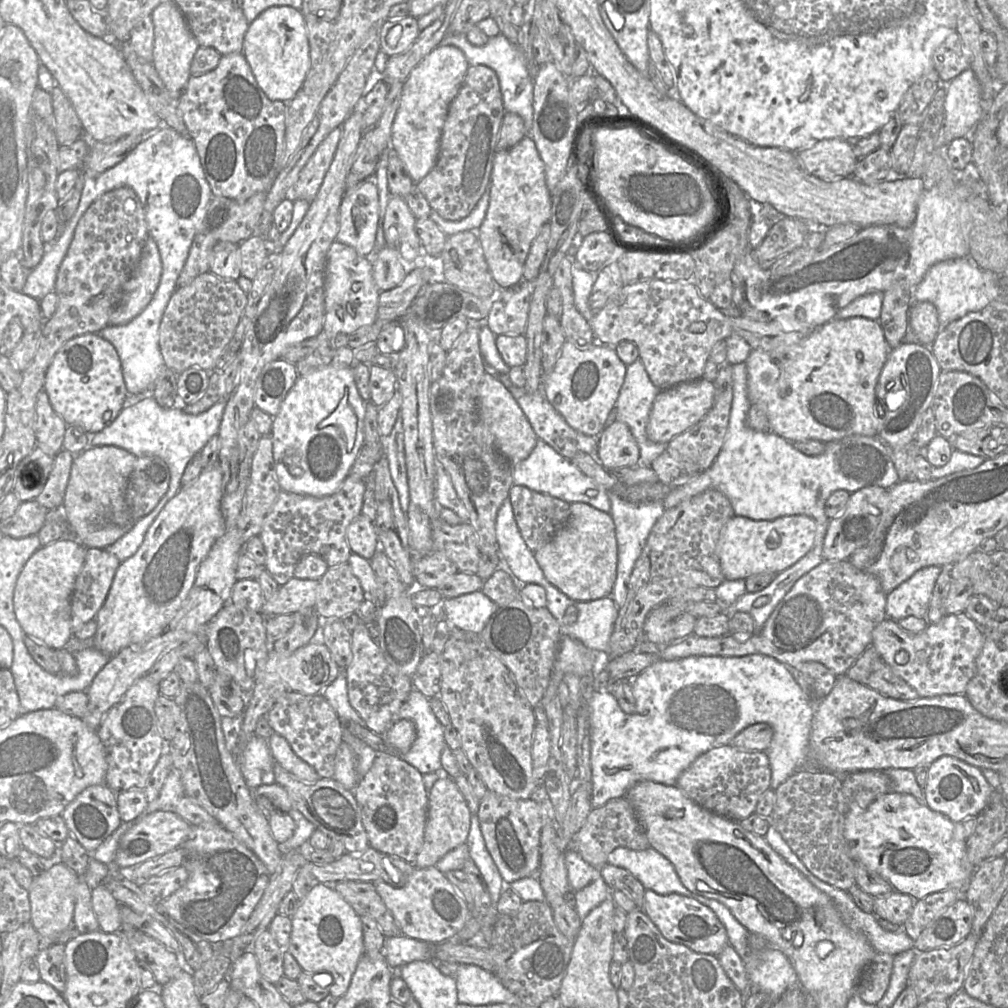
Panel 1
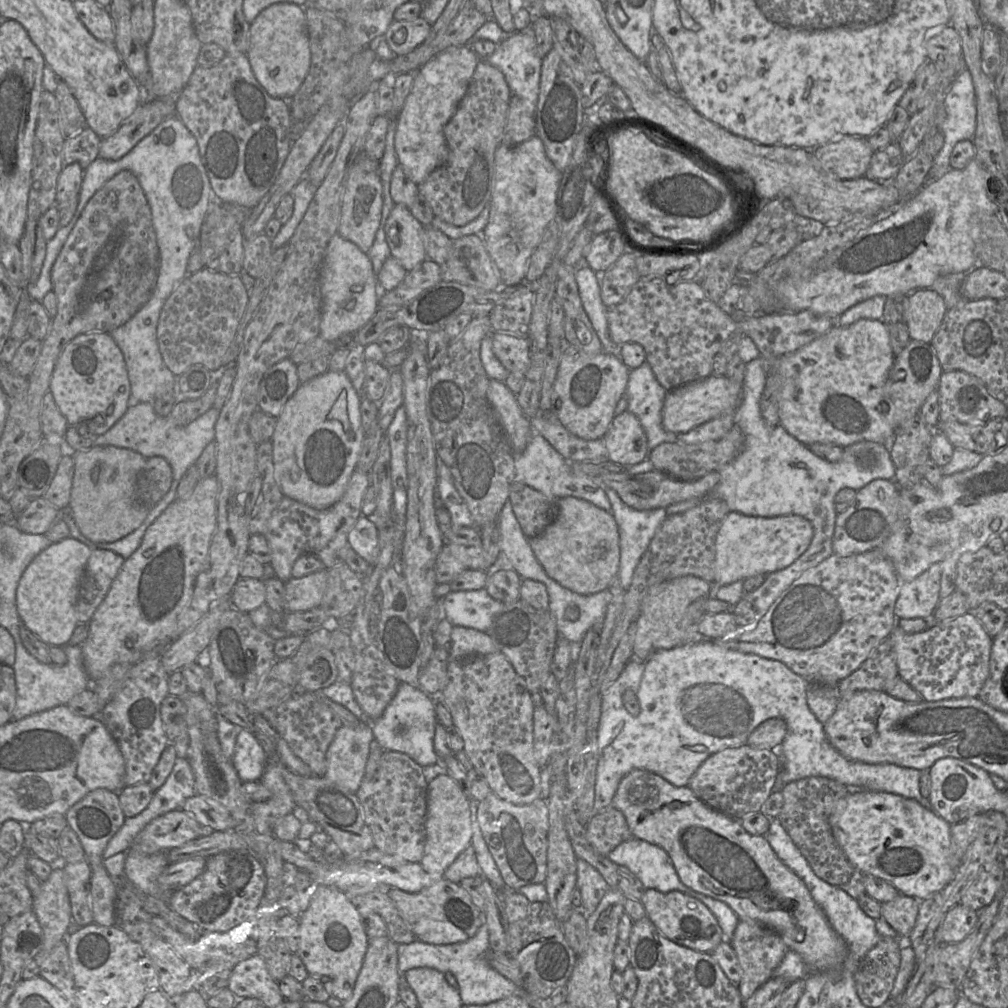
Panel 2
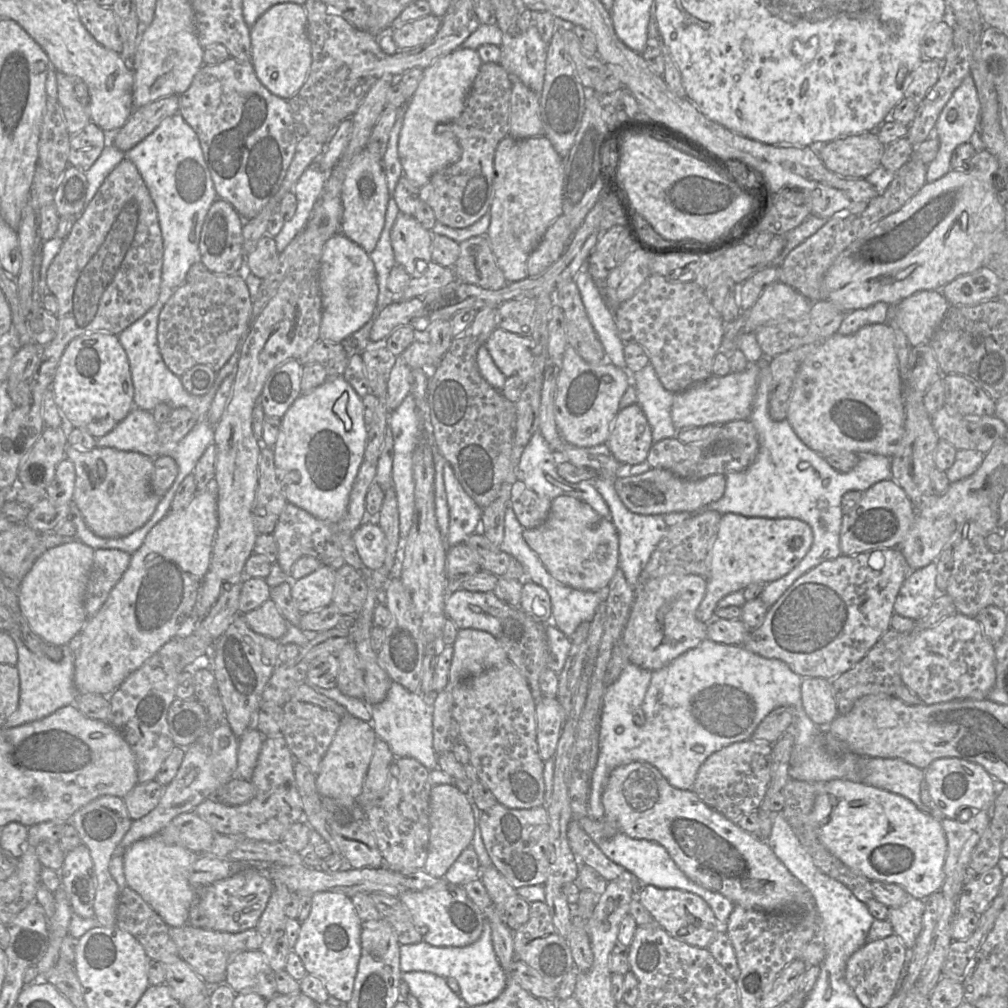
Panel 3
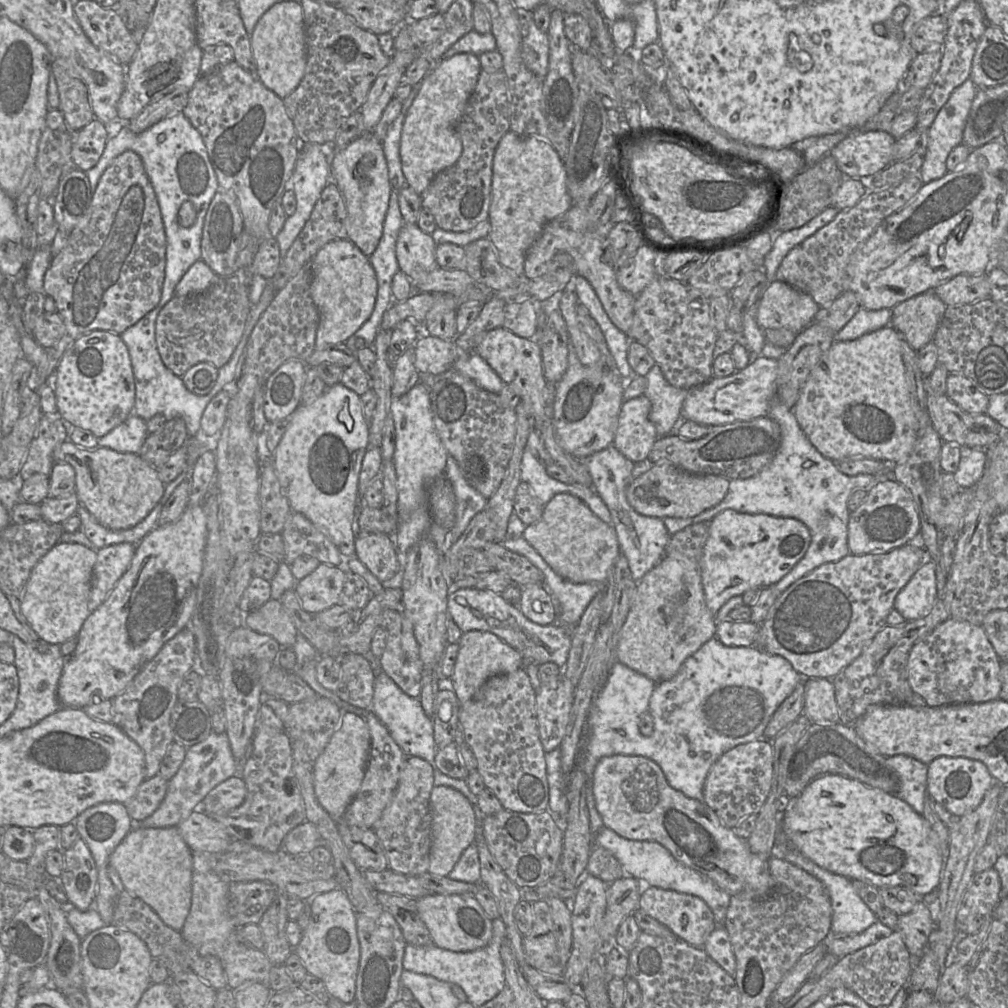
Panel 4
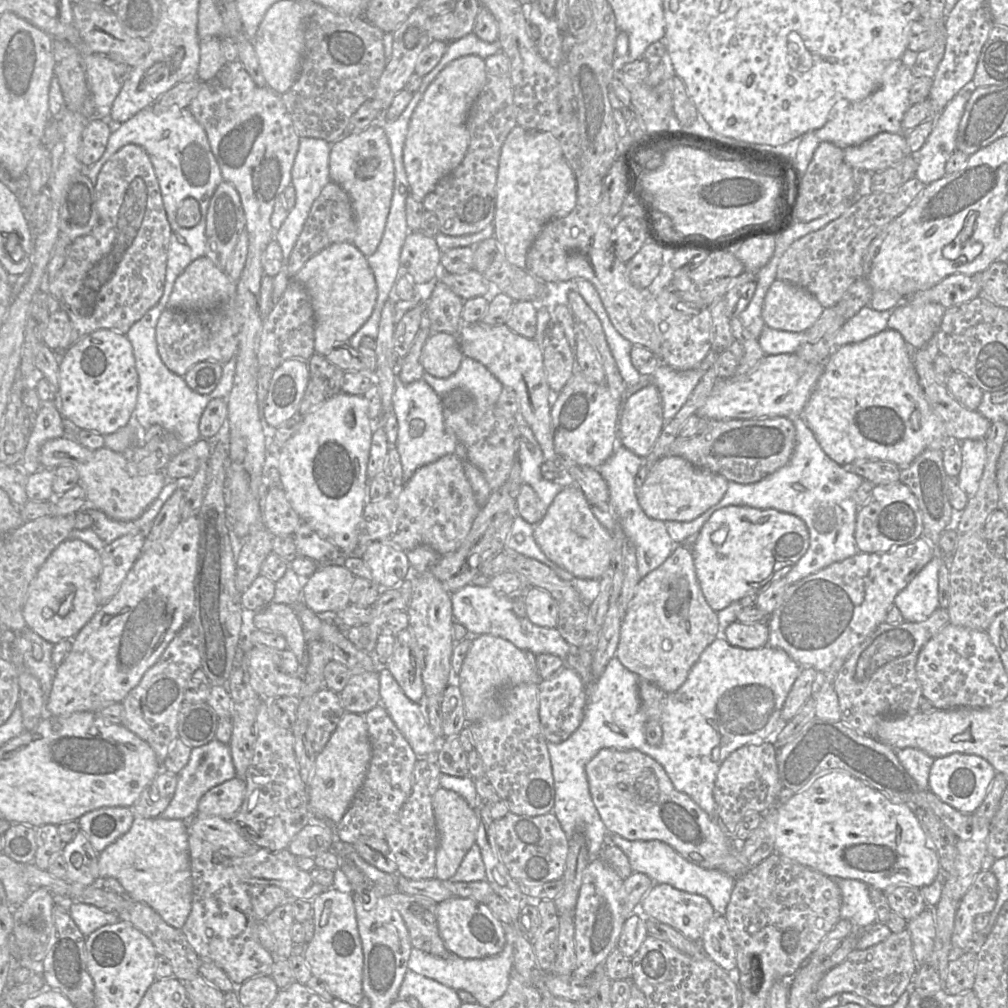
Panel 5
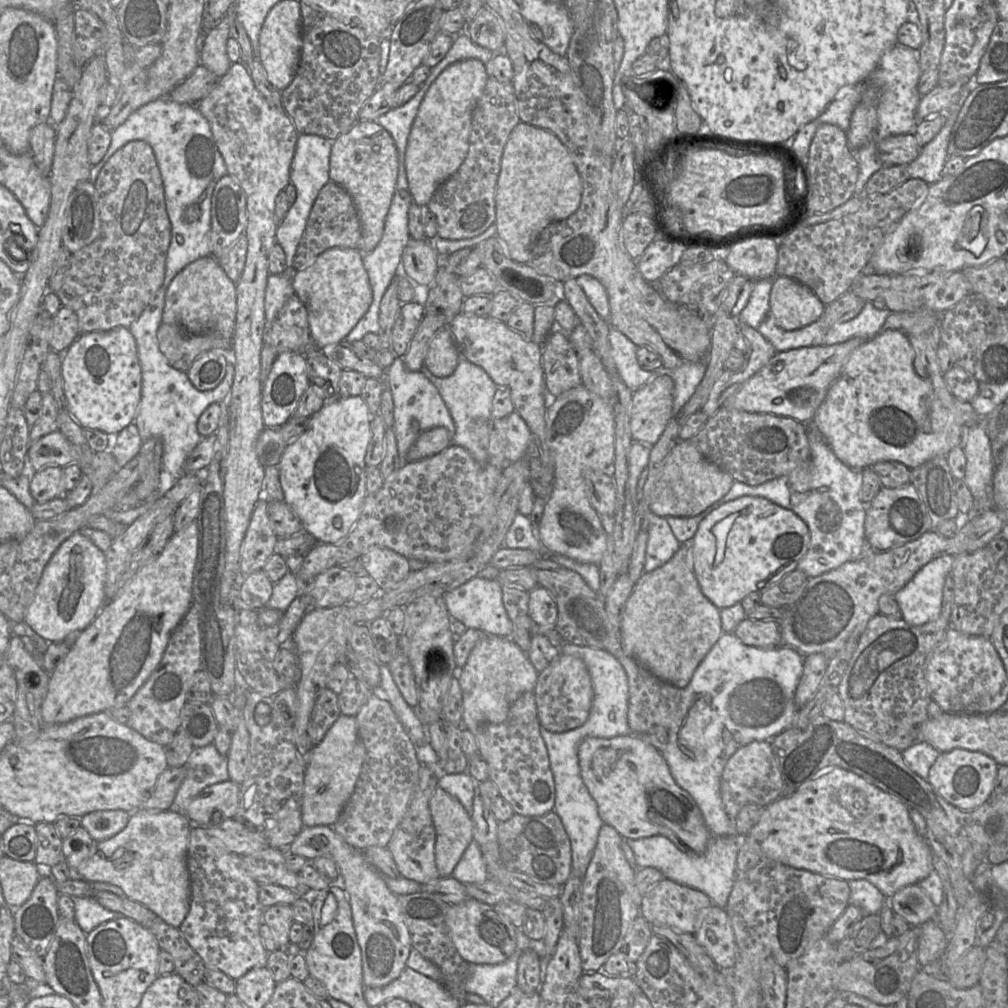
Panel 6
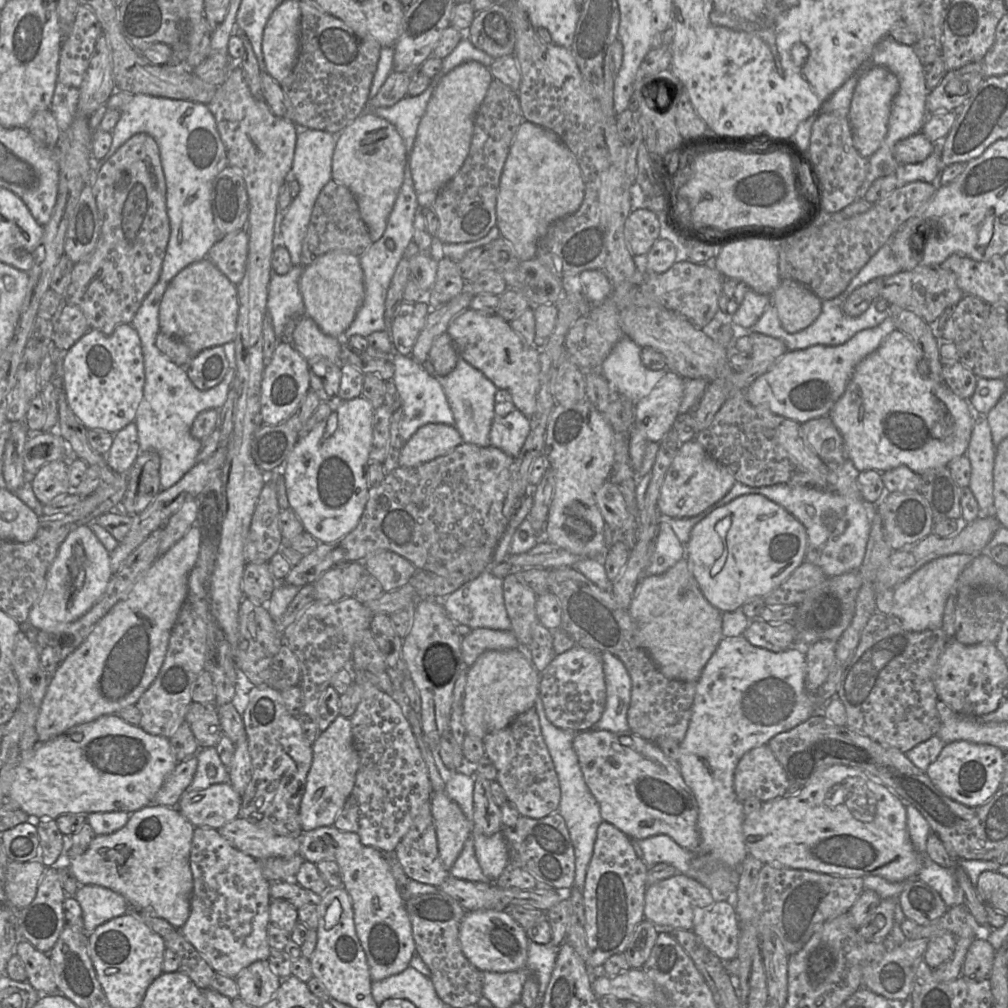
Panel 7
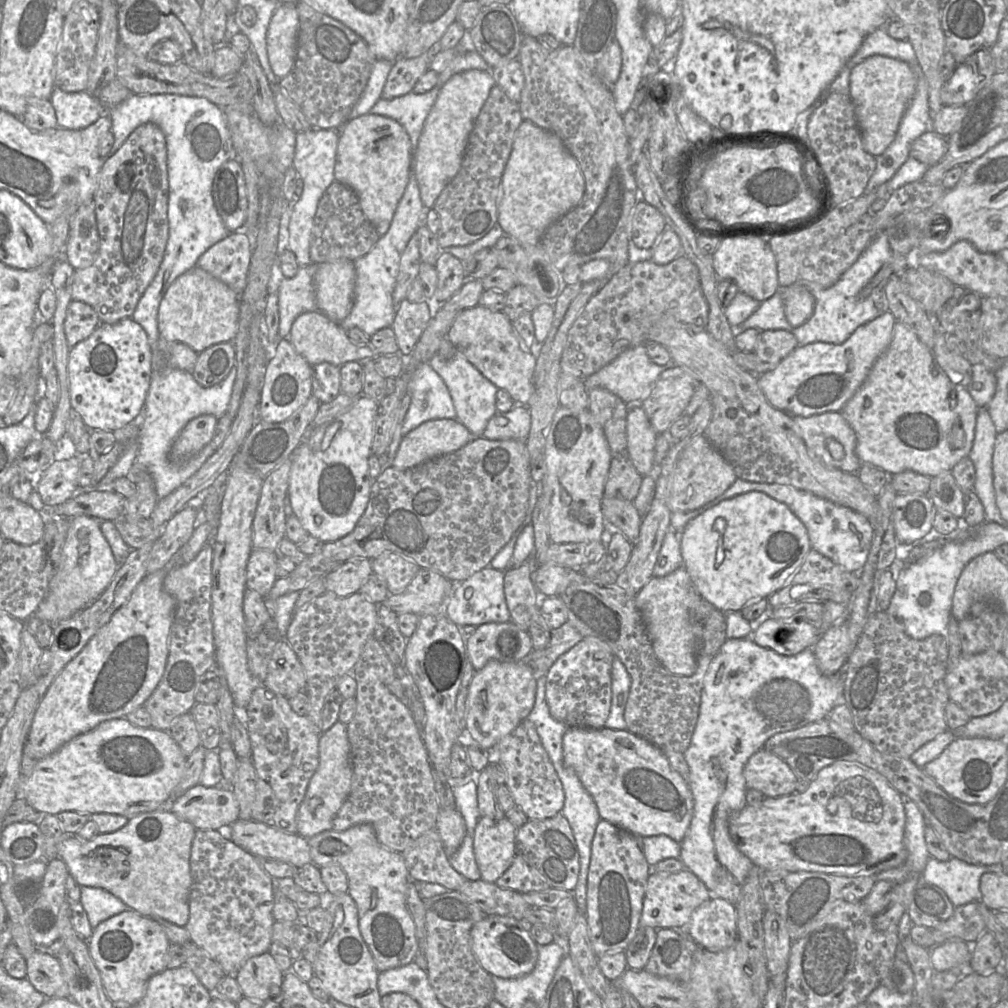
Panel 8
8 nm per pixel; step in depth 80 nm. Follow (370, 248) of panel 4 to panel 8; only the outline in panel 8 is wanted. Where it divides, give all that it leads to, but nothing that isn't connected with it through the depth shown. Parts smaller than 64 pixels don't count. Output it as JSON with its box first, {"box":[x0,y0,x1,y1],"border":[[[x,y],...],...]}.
{"box":[334,113,411,236],"border":[[[367,113],[348,120],[339,130],[339,141],[334,167],[335,180],[352,188],[357,194],[365,216],[380,236],[387,233],[398,203],[409,181],[411,165],[411,140],[404,127],[396,120]]]}

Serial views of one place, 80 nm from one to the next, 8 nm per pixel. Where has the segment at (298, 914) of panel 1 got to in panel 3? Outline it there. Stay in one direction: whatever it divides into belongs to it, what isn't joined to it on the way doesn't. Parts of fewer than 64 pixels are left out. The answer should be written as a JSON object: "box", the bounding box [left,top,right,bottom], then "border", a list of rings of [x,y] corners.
{"box":[292,892,362,1003],"border":[[[316,892],[312,895],[310,914],[300,924],[299,935],[292,949],[301,959],[306,972],[320,978],[328,994],[344,1003],[350,1001],[354,989],[354,981],[361,957],[361,929],[362,922],[355,911],[351,897],[338,892]]]}

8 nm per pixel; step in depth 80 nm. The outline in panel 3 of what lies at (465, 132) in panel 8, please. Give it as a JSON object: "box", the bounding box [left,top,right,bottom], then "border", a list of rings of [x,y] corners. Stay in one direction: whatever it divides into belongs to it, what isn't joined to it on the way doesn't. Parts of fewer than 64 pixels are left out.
{"box":[398,48,482,188],"border":[[[457,48],[423,70],[422,79],[409,100],[398,140],[398,156],[403,174],[418,188],[439,170],[457,162],[462,149],[457,138],[443,125],[457,119],[479,72],[482,61],[476,50]]]}

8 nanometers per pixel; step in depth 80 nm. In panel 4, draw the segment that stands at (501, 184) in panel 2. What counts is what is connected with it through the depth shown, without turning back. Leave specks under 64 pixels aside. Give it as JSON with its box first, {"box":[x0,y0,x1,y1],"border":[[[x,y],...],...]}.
{"box":[488,131,572,276],"border":[[[508,131],[498,143],[493,158],[491,203],[488,220],[491,230],[488,235],[497,252],[499,262],[513,270],[518,276],[524,275],[527,251],[540,236],[545,225],[565,214],[572,207],[567,192],[566,170],[553,146],[539,136],[519,135]]]}

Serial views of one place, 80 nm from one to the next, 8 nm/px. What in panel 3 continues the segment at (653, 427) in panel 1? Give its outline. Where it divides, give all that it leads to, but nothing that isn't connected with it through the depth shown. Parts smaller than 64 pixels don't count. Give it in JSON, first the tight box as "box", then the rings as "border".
{"box":[671,362,759,429],"border":[[[759,362],[750,363],[744,371],[730,372],[725,376],[711,376],[682,392],[675,393],[671,418],[676,429],[747,420],[752,411],[759,368]]]}

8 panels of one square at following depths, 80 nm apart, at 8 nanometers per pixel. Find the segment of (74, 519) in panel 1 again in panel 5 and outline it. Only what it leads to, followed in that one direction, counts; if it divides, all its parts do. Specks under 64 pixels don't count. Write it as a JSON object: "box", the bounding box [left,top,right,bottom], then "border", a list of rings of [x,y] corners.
{"box":[40,436,168,522],"border":[[[68,436],[47,441],[41,448],[40,463],[42,467],[49,469],[63,465],[75,467],[79,484],[86,493],[85,508],[95,508],[109,518],[121,522],[140,518],[159,496],[168,479],[161,471],[144,476],[131,476],[127,471],[127,454],[117,453],[105,446],[91,450]]]}

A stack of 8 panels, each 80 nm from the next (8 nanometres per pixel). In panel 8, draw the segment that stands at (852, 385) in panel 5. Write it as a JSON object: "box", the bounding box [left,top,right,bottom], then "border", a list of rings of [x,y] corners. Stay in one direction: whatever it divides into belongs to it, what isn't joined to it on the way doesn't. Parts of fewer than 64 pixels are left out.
{"box":[840,321,979,477],"border":[[[896,321],[893,326],[892,339],[887,349],[876,359],[866,379],[854,395],[845,403],[840,412],[856,434],[857,443],[855,452],[862,464],[870,464],[885,471],[889,476],[911,470],[921,475],[935,477],[943,472],[951,471],[962,459],[968,457],[974,440],[975,425],[979,407],[971,397],[967,388],[955,384],[940,368],[933,352],[923,344],[916,334],[901,322]]]}

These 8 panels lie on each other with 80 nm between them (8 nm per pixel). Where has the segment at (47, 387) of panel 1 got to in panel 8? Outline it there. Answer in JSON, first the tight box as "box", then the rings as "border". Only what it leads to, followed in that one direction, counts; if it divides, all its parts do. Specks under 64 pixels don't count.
{"box":[68,317,153,430],"border":[[[131,317],[115,324],[100,324],[85,340],[70,349],[68,378],[70,402],[89,430],[122,430],[138,421],[153,371],[153,352],[145,330]]]}

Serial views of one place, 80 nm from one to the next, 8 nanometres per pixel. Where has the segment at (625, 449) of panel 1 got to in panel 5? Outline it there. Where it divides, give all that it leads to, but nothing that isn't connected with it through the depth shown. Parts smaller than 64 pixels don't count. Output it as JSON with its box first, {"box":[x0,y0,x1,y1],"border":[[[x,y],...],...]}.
{"box":[618,383,665,455],"border":[[[650,383],[623,401],[618,421],[618,442],[635,455],[649,455],[665,426],[661,396]]]}

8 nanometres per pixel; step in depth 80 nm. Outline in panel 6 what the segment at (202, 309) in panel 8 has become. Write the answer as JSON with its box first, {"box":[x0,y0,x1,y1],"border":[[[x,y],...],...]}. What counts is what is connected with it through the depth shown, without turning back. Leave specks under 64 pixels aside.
{"box":[162,256,237,339],"border":[[[213,256],[195,260],[181,270],[170,283],[162,322],[176,324],[190,334],[219,335],[233,339],[237,313],[236,286]]]}

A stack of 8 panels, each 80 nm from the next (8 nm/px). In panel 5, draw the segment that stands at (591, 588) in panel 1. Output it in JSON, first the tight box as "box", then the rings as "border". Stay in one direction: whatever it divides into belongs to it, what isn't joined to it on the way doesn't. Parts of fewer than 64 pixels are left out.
{"box":[533,483,612,580],"border":[[[574,483],[554,497],[542,519],[534,525],[533,536],[548,559],[576,578],[599,580],[610,568],[612,534],[594,516],[584,493]]]}

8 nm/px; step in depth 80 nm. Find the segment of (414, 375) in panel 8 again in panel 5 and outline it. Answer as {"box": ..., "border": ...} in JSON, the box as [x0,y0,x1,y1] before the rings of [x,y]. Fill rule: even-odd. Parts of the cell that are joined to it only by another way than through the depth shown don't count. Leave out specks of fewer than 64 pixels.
{"box":[392,373,459,482],"border":[[[397,373],[394,383],[392,409],[398,423],[395,446],[400,455],[403,480],[406,482],[420,467],[433,463],[445,455],[454,454],[459,442],[454,433],[445,426],[441,398],[423,379],[405,384]],[[413,419],[421,419],[425,424],[422,435],[418,437],[412,437],[409,432],[410,422]]]}

